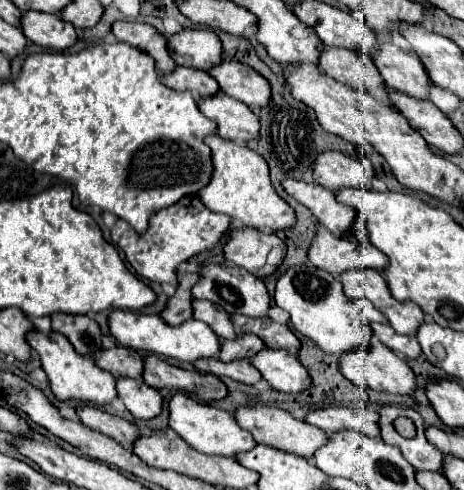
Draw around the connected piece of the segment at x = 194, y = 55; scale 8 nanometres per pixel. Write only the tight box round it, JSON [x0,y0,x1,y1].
[169,29,223,71]

